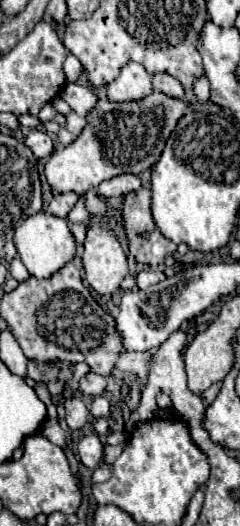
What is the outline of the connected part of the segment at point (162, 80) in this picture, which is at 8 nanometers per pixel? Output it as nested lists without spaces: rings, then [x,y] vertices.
[[[152,75],[152,83],[154,83],[154,91],[160,91],[168,97],[176,97],[176,99],[182,99],[184,97],[184,89],[180,85],[178,79],[170,77],[170,75]]]

